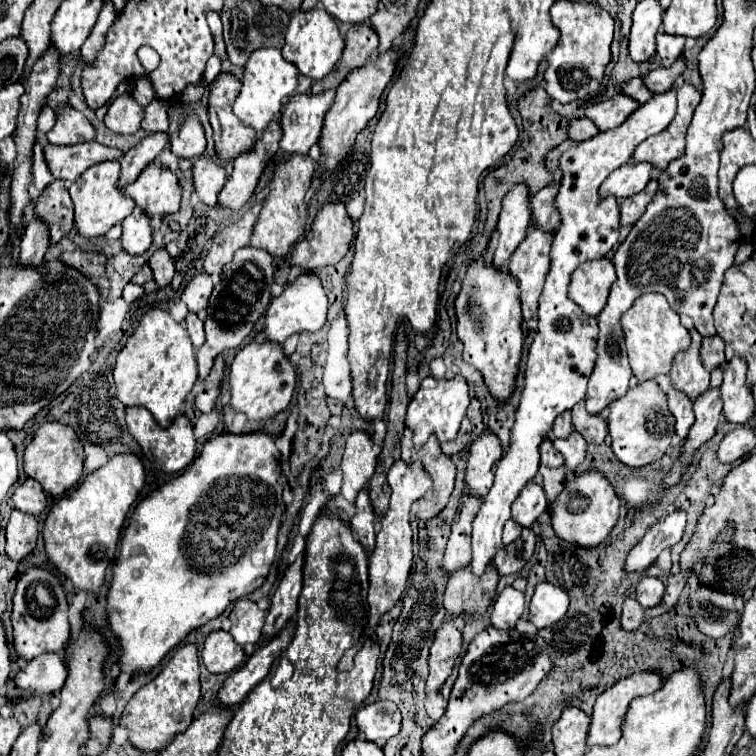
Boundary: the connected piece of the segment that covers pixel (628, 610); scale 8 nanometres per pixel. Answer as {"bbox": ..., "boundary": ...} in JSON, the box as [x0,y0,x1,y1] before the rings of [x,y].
{"bbox":[622,598,644,630],"boundary":[[[628,598],[624,602],[624,610],[622,610],[622,628],[624,630],[636,630],[640,628],[640,624],[644,622],[644,608],[638,604],[638,600]]]}

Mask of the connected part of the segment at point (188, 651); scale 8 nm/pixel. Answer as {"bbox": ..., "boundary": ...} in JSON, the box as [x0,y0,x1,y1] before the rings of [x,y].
{"bbox":[120,644,200,750],"boundary":[[[184,644],[168,660],[162,672],[144,684],[132,700],[126,704],[120,726],[128,730],[128,740],[140,750],[162,750],[170,744],[172,736],[184,732],[194,716],[194,708],[200,700],[200,664],[198,648],[194,644]]]}

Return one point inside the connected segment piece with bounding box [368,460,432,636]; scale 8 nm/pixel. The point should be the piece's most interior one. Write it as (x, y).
(390, 563)

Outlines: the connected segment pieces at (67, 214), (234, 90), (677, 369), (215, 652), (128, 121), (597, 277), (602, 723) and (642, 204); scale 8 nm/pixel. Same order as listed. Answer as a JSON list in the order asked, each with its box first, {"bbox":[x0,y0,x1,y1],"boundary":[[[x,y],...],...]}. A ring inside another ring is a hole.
[{"bbox":[34,180,74,244],"boundary":[[[54,180],[44,188],[34,208],[36,216],[42,216],[50,224],[50,244],[56,244],[74,226],[72,200],[64,180]]]},{"bbox":[208,74,256,162],"boundary":[[[220,74],[218,80],[210,86],[208,116],[214,130],[214,144],[220,162],[234,160],[256,144],[254,130],[246,128],[232,112],[234,98],[238,98],[238,88],[240,82],[230,74]]]},{"bbox":[670,330,710,402],"boundary":[[[690,330],[690,334],[692,334],[692,344],[686,352],[680,352],[676,356],[672,372],[670,372],[670,382],[674,388],[690,396],[690,400],[694,402],[702,392],[708,390],[710,372],[704,368],[702,358],[700,358],[702,336],[696,330]]]},{"bbox":[202,630,244,674],"boundary":[[[218,630],[206,638],[202,662],[212,674],[228,674],[244,664],[244,650],[228,632]]]},{"bbox":[104,104,144,134],"boundary":[[[126,104],[126,112],[124,116],[106,116],[104,124],[118,134],[136,134],[142,126],[142,118],[144,118],[144,106],[140,104]]]},{"bbox":[568,258,616,316],"boundary":[[[600,258],[600,260],[584,262],[572,274],[568,296],[588,316],[598,316],[608,300],[608,292],[614,280],[616,280],[616,270],[612,260]]]},{"bbox":[588,672,662,746],"boundary":[[[642,672],[618,680],[612,688],[604,690],[594,704],[594,714],[588,730],[588,746],[612,746],[620,738],[620,724],[630,702],[638,696],[652,694],[660,688],[662,680],[656,672]]]},{"bbox":[620,180,658,226],"boundary":[[[650,180],[650,184],[644,188],[644,192],[638,192],[638,194],[634,194],[634,196],[620,202],[620,216],[622,216],[624,226],[626,224],[636,224],[640,220],[640,216],[646,210],[648,202],[656,194],[656,188],[658,188],[658,182]]]}]

